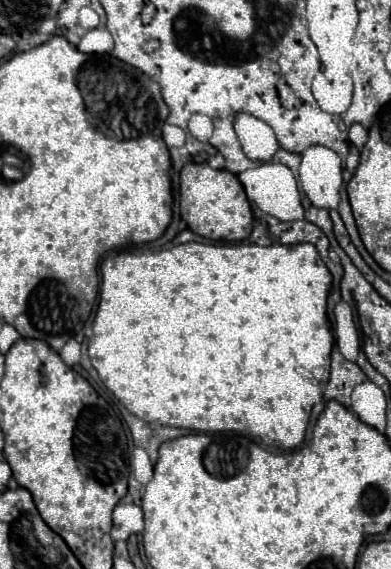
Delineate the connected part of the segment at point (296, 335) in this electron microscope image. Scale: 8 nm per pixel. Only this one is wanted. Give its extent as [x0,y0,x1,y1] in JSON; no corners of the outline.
[88,242,333,451]

